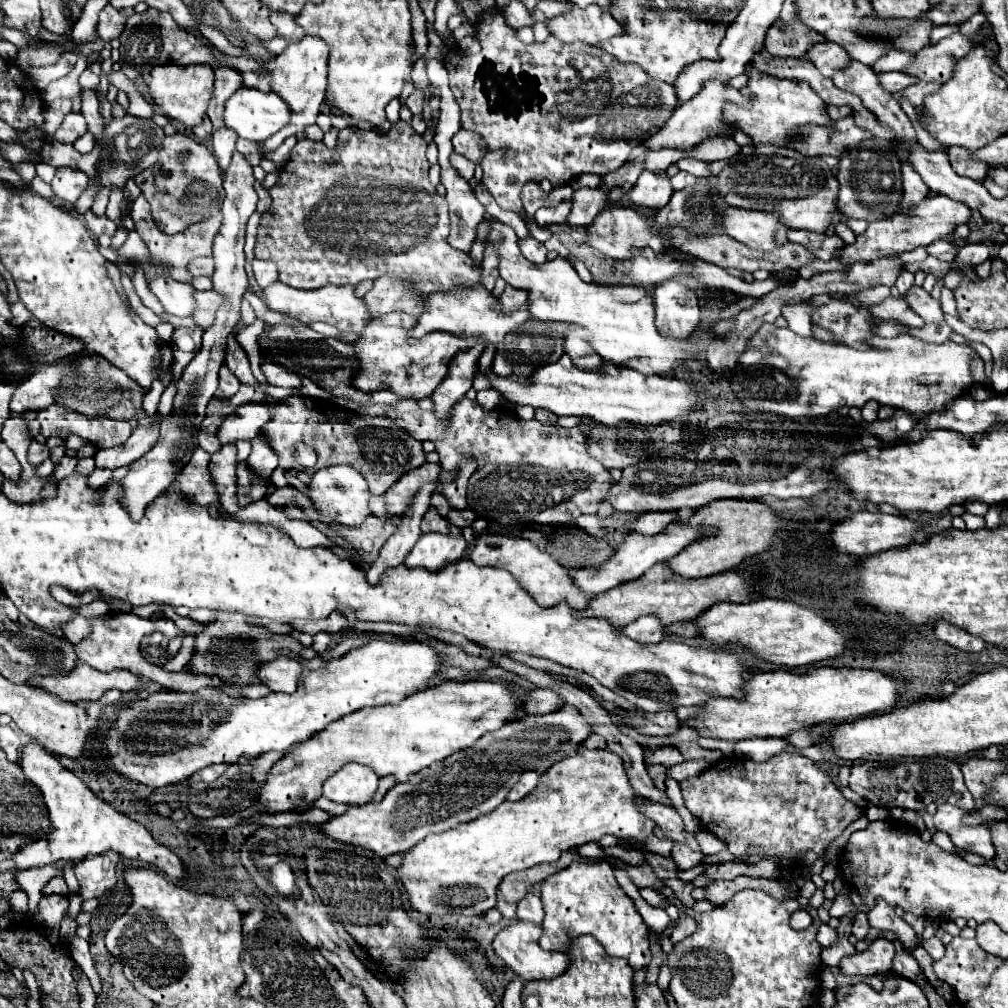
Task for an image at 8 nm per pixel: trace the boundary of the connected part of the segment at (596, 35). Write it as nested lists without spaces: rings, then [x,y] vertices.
[[[574,7],[570,13],[550,19],[548,27],[552,35],[556,35],[564,43],[582,41],[590,45],[600,45],[606,39],[624,33],[624,23],[616,21],[610,13],[602,13],[598,7]]]

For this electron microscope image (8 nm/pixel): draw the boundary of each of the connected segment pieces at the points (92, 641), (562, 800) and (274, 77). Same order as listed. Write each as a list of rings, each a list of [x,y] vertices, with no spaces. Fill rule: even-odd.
[[[110,613],[110,615],[104,615],[104,617],[98,617],[92,621],[92,633],[88,637],[84,637],[74,649],[76,649],[76,655],[82,663],[88,663],[90,667],[98,669],[98,671],[114,671],[116,669],[128,669],[132,673],[138,673],[142,677],[148,677],[172,691],[198,691],[202,687],[212,686],[220,687],[222,681],[218,677],[202,677],[202,679],[192,679],[192,675],[188,673],[168,673],[152,663],[148,663],[140,651],[138,651],[138,645],[140,645],[140,639],[146,634],[152,634],[156,631],[162,631],[166,637],[174,637],[178,635],[178,627],[174,625],[174,621],[170,619],[156,619],[151,621],[149,619],[140,619],[138,615],[134,613]]]
[[[580,747],[572,757],[562,759],[544,775],[540,775],[538,787],[524,799],[516,803],[504,801],[492,813],[480,815],[480,819],[474,819],[472,823],[464,823],[440,835],[424,837],[416,847],[412,847],[412,851],[404,855],[404,863],[400,865],[398,875],[404,881],[412,907],[420,913],[458,913],[468,917],[482,915],[494,907],[496,887],[500,885],[502,877],[512,871],[524,871],[538,863],[558,861],[562,851],[588,841],[598,841],[602,835],[614,835],[624,841],[638,839],[640,843],[644,843],[650,835],[654,835],[656,823],[640,813],[642,801],[644,799],[636,795],[628,781],[624,761],[616,753],[608,749]]]
[[[200,35],[200,39],[204,39],[204,43],[208,43],[208,47],[212,47],[212,53],[218,59],[224,59],[224,63],[232,63],[232,67],[236,67],[244,79],[246,87],[254,87],[260,91],[274,91],[278,93],[288,107],[292,109],[292,119],[290,123],[280,129],[276,135],[272,135],[266,143],[262,143],[262,149],[270,151],[276,149],[286,137],[304,131],[308,125],[316,123],[316,117],[320,113],[320,103],[324,101],[326,95],[326,67],[328,67],[328,43],[324,43],[322,39],[316,39],[314,35],[306,35],[300,41],[292,41],[274,61],[270,61],[268,65],[258,65],[254,59],[246,59],[246,57],[230,57],[226,53],[222,53],[218,47],[214,47],[206,37]]]

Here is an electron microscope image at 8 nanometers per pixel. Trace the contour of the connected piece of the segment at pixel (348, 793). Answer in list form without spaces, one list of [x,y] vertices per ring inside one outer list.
[[[348,763],[324,781],[324,797],[328,797],[334,803],[364,805],[372,801],[376,787],[378,775],[370,767]]]

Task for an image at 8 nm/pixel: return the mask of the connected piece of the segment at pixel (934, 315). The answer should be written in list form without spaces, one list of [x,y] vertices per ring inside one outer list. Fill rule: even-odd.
[[[912,287],[912,293],[908,297],[908,305],[926,321],[926,323],[942,323],[944,311],[940,307],[940,301],[936,301],[930,293],[926,293],[922,287]]]

